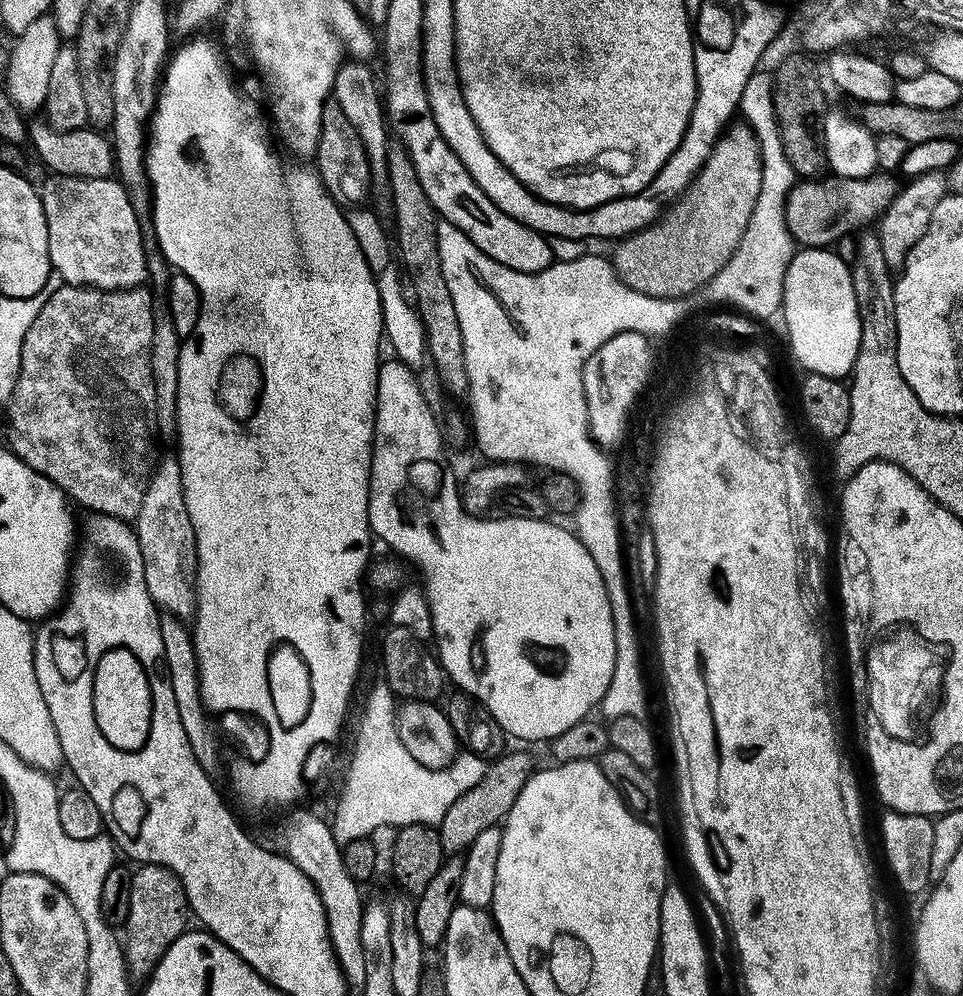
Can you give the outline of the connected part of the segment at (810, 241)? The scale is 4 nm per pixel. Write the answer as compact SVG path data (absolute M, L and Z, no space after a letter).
M835 174L825 175L823 178L817 179L801 179L799 182L792 185L792 189L788 191L788 200L784 204L784 221L786 222L786 226L788 227L788 233L792 235L793 241L797 245L803 246L805 248L828 248L832 246L832 243L835 240L840 240L843 236L848 236L851 234L855 228L863 229L865 226L863 224L868 224L871 222L879 221L880 217L883 216L884 211L888 209L888 200L886 199L886 195L884 196L884 188L888 188L892 184L893 177L888 174L873 174L867 176L866 178L862 178L859 180L858 178L846 178L845 176L837 176Z

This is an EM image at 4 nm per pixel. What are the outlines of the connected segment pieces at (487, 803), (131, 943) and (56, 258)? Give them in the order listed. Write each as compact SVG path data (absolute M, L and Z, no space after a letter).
M508 750L493 759L485 767L482 782L478 782L478 786L470 786L470 790L466 790L466 794L462 794L462 798L458 798L458 802L454 802L454 806L450 806L450 810L446 810L440 820L438 831L445 853L463 854L472 845L474 838L482 834L482 830L497 827L514 806L518 794L522 794L522 786L526 786L533 771L532 756L528 752Z
M142 864L132 872L130 910L122 925L124 963L133 977L147 977L166 950L189 927L190 909L180 879L157 864Z
M55 174L49 175L47 177L49 180L45 182L44 188L41 187L39 189L40 201L42 202L42 210L46 214L46 234L48 235L48 257L50 258L50 262L52 263L52 271L58 277L61 276L61 281L64 284L78 284L85 288L107 288L109 290L119 290L121 288L139 288L141 285L145 283L144 279L148 276L148 256L144 253L144 236L140 233L140 226L142 226L141 219L139 219L136 214L133 206L131 206L131 200L128 197L128 191L121 184L119 179L116 178L78 178L77 176L57 176Z

